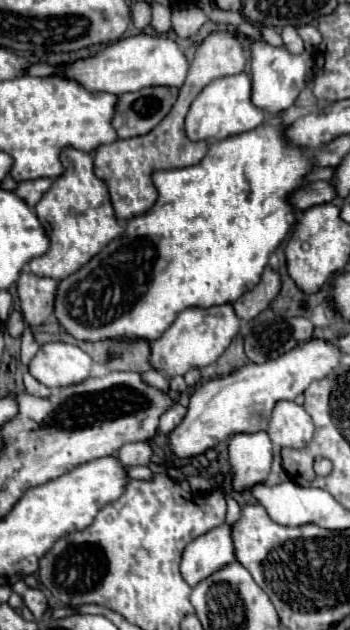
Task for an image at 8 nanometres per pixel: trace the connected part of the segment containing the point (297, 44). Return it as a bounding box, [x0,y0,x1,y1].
[283,26,303,54]

